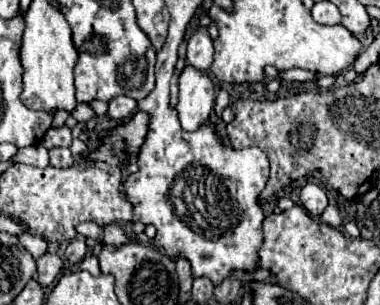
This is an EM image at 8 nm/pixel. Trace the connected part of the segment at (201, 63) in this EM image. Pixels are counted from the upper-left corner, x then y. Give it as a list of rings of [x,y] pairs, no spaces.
[[[194,27],[194,31],[188,37],[186,61],[200,71],[208,71],[212,65],[212,57],[214,57],[214,49],[212,49],[208,27]]]

